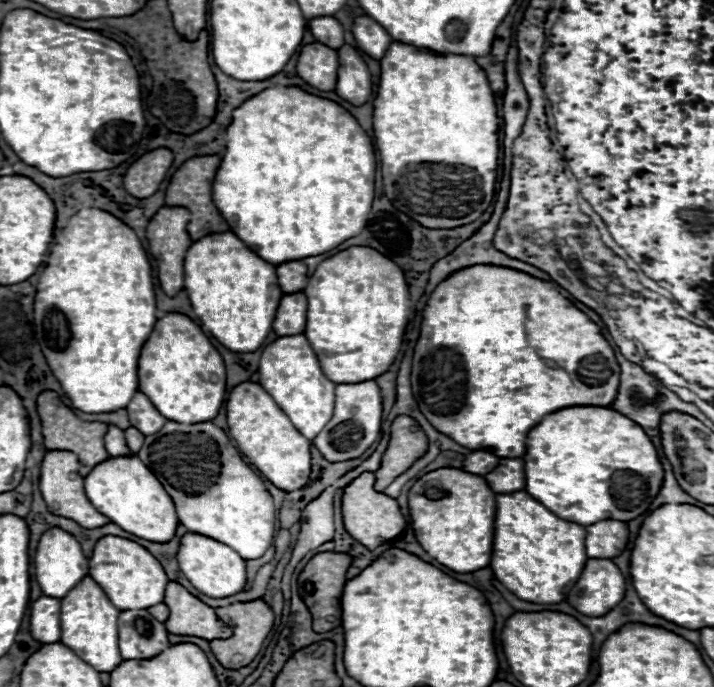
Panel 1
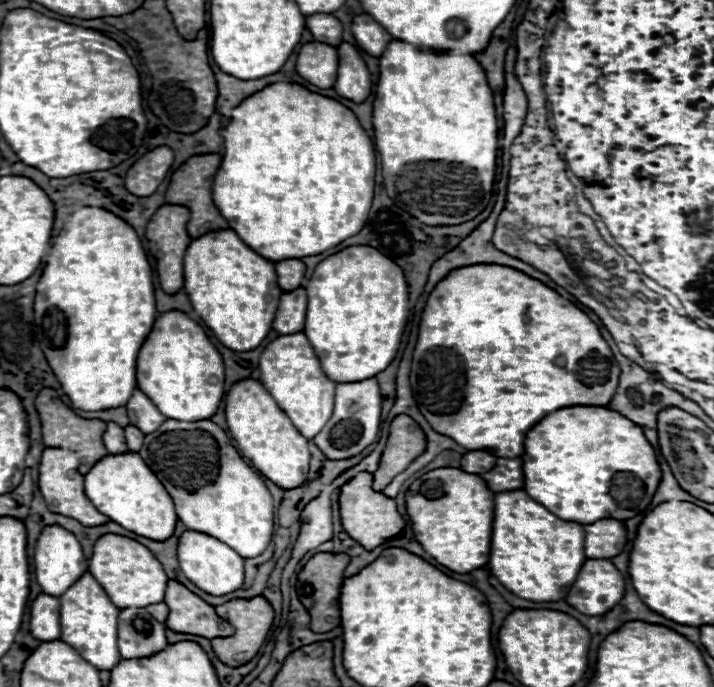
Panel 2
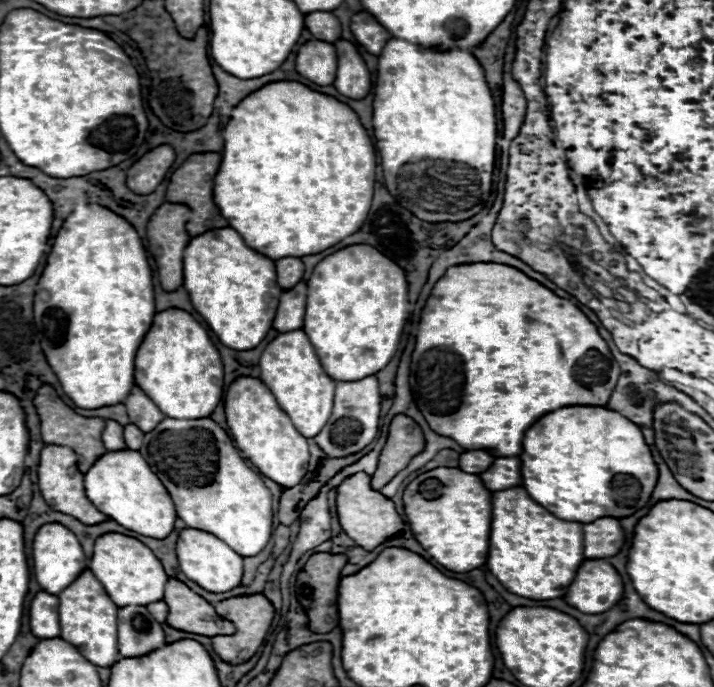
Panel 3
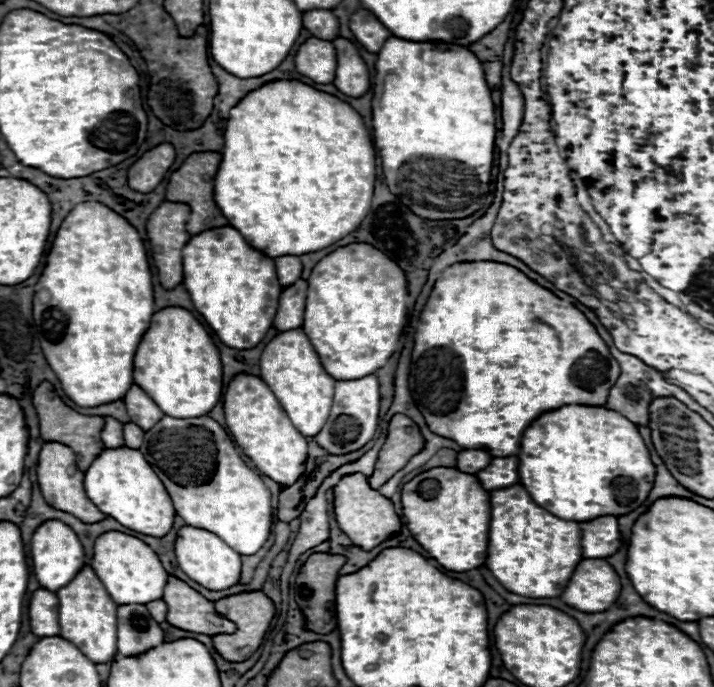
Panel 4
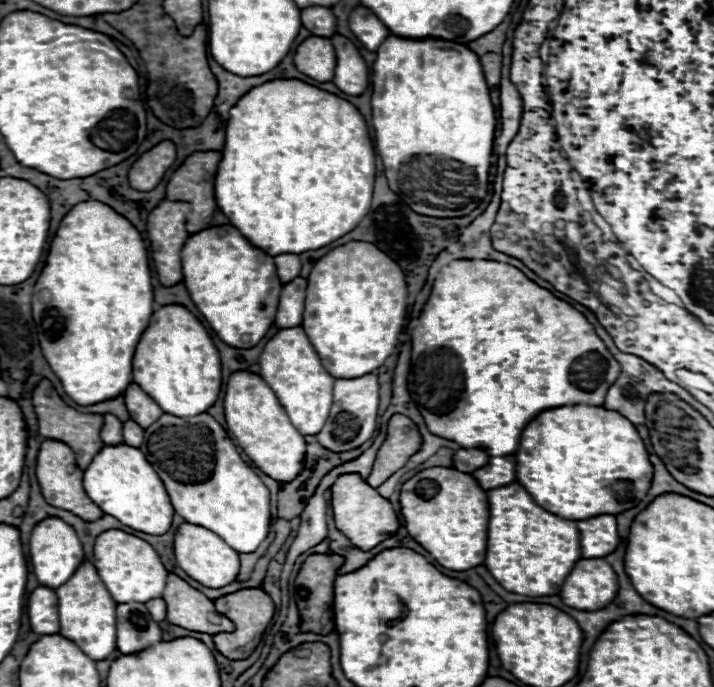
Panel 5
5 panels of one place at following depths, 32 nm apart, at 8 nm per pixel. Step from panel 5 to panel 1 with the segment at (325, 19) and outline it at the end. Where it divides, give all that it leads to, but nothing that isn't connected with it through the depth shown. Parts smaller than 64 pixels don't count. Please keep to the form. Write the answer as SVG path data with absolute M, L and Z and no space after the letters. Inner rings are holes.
M326 16L326 20L312 20L308 22L314 38L334 50L340 50L344 46L344 30L340 22L332 16Z

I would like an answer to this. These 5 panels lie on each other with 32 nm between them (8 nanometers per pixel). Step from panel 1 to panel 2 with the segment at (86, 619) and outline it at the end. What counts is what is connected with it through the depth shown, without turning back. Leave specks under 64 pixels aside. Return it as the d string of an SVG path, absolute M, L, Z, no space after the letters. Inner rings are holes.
M88 572L86 576L82 576L82 580L78 580L78 584L74 584L74 588L70 588L70 592L66 592L66 596L62 596L60 604L62 604L60 640L66 642L68 646L72 646L94 668L112 670L122 660L120 652L118 652L118 644L116 644L116 636L118 636L116 620L118 620L120 610L110 602L104 588L100 584L96 584L94 576L90 576L90 572Z

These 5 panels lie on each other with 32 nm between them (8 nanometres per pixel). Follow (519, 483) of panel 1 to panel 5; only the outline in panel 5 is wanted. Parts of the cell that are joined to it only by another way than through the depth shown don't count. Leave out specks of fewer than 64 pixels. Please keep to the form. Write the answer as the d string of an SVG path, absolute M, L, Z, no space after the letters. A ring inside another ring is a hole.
M492 456L490 462L480 468L478 472L472 472L476 476L476 480L480 482L480 486L484 490L492 490L492 488L500 488L500 486L508 486L516 482L516 458L514 456Z

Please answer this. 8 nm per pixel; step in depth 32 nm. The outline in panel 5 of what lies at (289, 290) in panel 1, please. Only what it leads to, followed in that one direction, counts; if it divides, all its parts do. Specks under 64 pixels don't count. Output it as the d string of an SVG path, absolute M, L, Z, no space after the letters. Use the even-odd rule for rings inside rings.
M280 254L280 256L274 256L274 260L276 260L278 278L280 278L282 284L288 284L296 276L300 276L302 264L300 264L300 256L298 254Z

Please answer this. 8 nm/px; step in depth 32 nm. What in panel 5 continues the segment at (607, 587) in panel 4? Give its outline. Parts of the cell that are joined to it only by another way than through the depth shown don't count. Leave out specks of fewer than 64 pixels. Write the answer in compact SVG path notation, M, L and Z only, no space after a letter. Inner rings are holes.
M582 558L566 578L560 598L566 606L596 612L606 608L614 600L618 588L618 576L604 558Z

